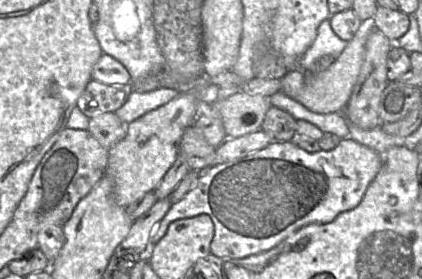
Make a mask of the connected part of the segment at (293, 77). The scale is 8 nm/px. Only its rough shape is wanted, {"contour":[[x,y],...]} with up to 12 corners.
{"contour":[[362,22],[329,68],[280,91],[313,113],[342,113],[374,28]]}

